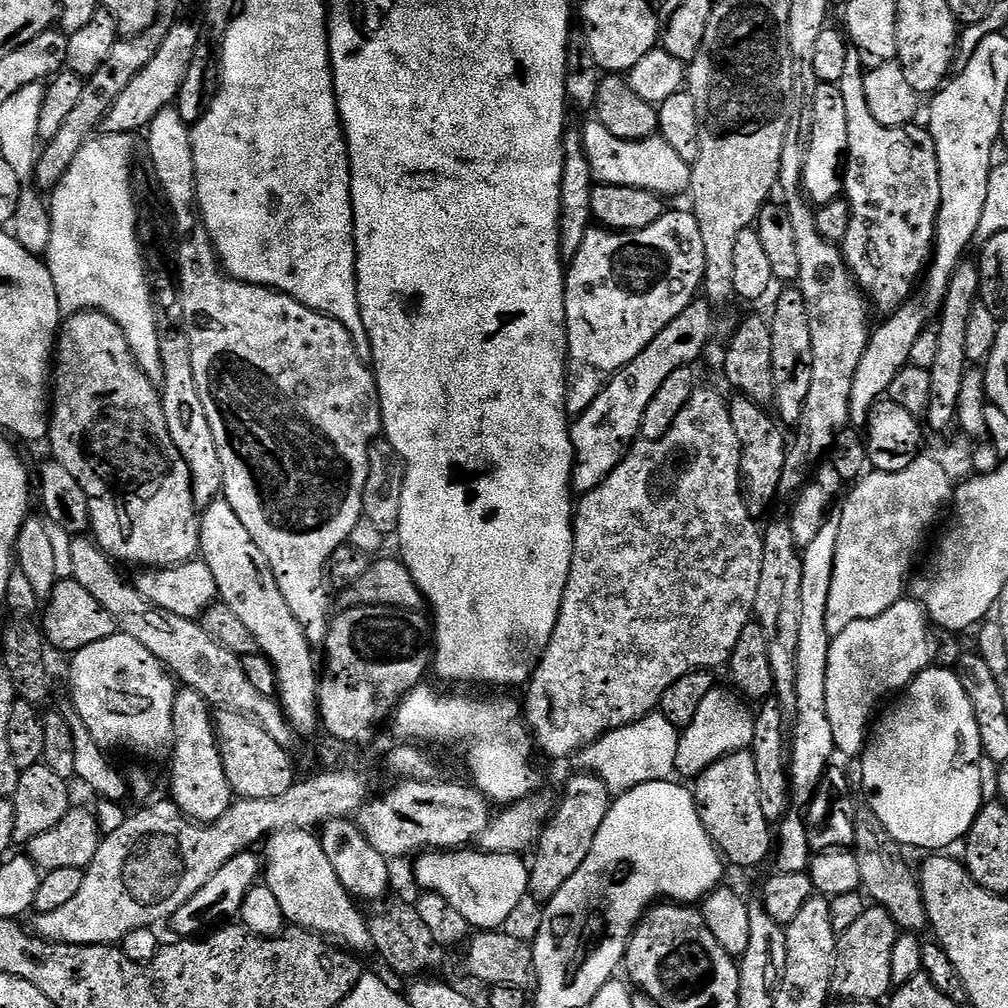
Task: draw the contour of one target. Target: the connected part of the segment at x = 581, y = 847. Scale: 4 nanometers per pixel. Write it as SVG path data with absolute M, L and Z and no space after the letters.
M577 771L570 775L564 784L564 797L559 797L554 811L547 824L544 825L544 833L540 835L535 845L536 857L530 860L528 870L528 896L531 899L547 902L566 886L570 874L586 862L586 854L590 854L590 846L606 818L609 808L612 806L614 796L608 792L602 778L593 775L589 771Z

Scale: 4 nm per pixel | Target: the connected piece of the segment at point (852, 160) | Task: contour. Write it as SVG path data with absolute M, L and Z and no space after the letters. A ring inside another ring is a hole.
M855 50L849 51L846 70L839 87L846 102L846 134L848 151L846 167L842 172L844 181L843 199L848 202L848 225L842 241L844 265L859 284L861 292L870 298L873 309L883 314L896 312L902 305L913 299L918 285L932 259L936 242L936 219L938 206L942 202L942 182L938 170L938 154L931 132L923 127L905 126L891 128L874 122L870 108L866 106L864 73L866 69Z

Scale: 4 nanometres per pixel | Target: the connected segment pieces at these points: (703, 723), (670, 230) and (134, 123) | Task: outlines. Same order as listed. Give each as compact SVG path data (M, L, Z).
M714 686L694 714L694 720L679 737L675 769L678 774L695 778L714 761L732 752L749 749L753 742L755 715L745 699L727 687Z
M665 211L664 216L658 218L658 222L654 222L654 226L646 226L646 230L613 232L599 226L593 226L588 229L586 238L582 238L582 246L578 246L578 254L574 254L574 258L567 265L564 278L564 305L566 306L564 329L568 332L566 410L568 411L569 417L575 418L582 415L590 406L590 402L594 402L594 398L598 398L598 394L604 389L610 377L622 366L626 366L626 362L634 362L634 358L638 358L638 354L642 354L642 350L646 350L646 346L650 346L650 342L654 342L656 335L658 335L671 320L678 318L678 314L682 314L682 310L686 310L686 306L690 306L692 301L697 299L698 293L701 291L704 283L705 270L706 254L705 251L702 250L702 230L698 230L698 222L691 211Z
M177 19L170 26L170 34L166 34L166 42L150 58L150 63L134 77L134 82L122 90L118 102L110 106L102 125L107 134L136 134L136 131L147 129L150 122L162 110L173 107L176 96L182 90L182 82L186 82L186 74L190 70L190 62L194 62L194 54L198 50L198 42L202 38L202 24L199 19Z

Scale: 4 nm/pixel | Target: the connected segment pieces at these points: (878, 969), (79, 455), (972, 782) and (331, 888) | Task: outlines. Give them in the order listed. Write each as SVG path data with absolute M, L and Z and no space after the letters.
M865 907L862 918L858 918L850 930L839 933L836 941L836 965L832 971L832 992L845 1000L883 1001L894 988L890 954L894 950L897 935L894 918L890 918L885 908Z
M74 312L71 313L61 323L60 331L56 347L54 349L54 395L50 400L50 423L48 425L48 435L46 437L47 443L52 443L52 452L50 452L51 459L57 460L62 466L66 466L66 470L70 470L70 474L74 474L74 479L78 481L78 486L82 486L82 491L86 494L86 502L90 504L90 518L92 519L92 526L90 529L91 535L94 537L100 549L108 553L113 561L124 564L140 564L141 569L155 570L157 568L173 568L176 564L184 564L186 561L193 559L200 551L200 517L198 509L194 502L194 494L192 493L192 479L190 478L190 468L186 466L186 462L182 458L182 454L178 454L178 446L174 446L174 438L170 438L170 426L166 426L166 410L162 410L162 402L160 397L162 395L161 389L141 370L138 362L132 351L130 350L130 342L126 342L126 334L122 330L122 326L118 326L118 322L114 322L114 318L110 318L101 312Z
M929 666L919 672L906 691L892 702L884 713L879 713L880 721L877 724L875 721L858 760L860 784L864 787L868 808L876 815L873 816L875 823L881 824L890 838L905 849L948 850L951 844L959 845L967 837L986 800L980 789L982 753L974 706L970 706L970 698L966 698L966 690L962 690L955 671L939 666Z
M286 828L267 837L263 848L263 883L278 898L278 906L282 906L289 925L331 938L356 954L373 951L368 920L356 909L357 901L349 896L342 882L338 882L338 874L334 874L334 866L330 866L330 858L322 850L319 835L303 828Z

